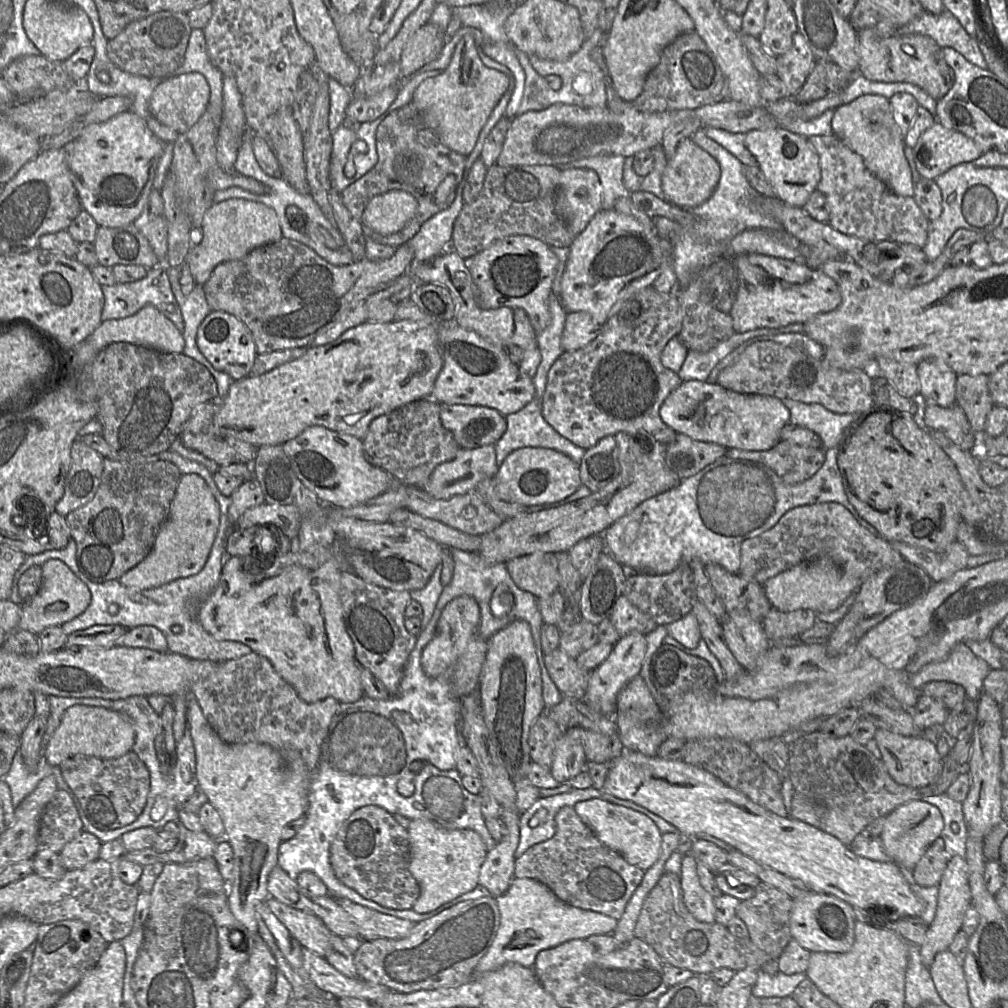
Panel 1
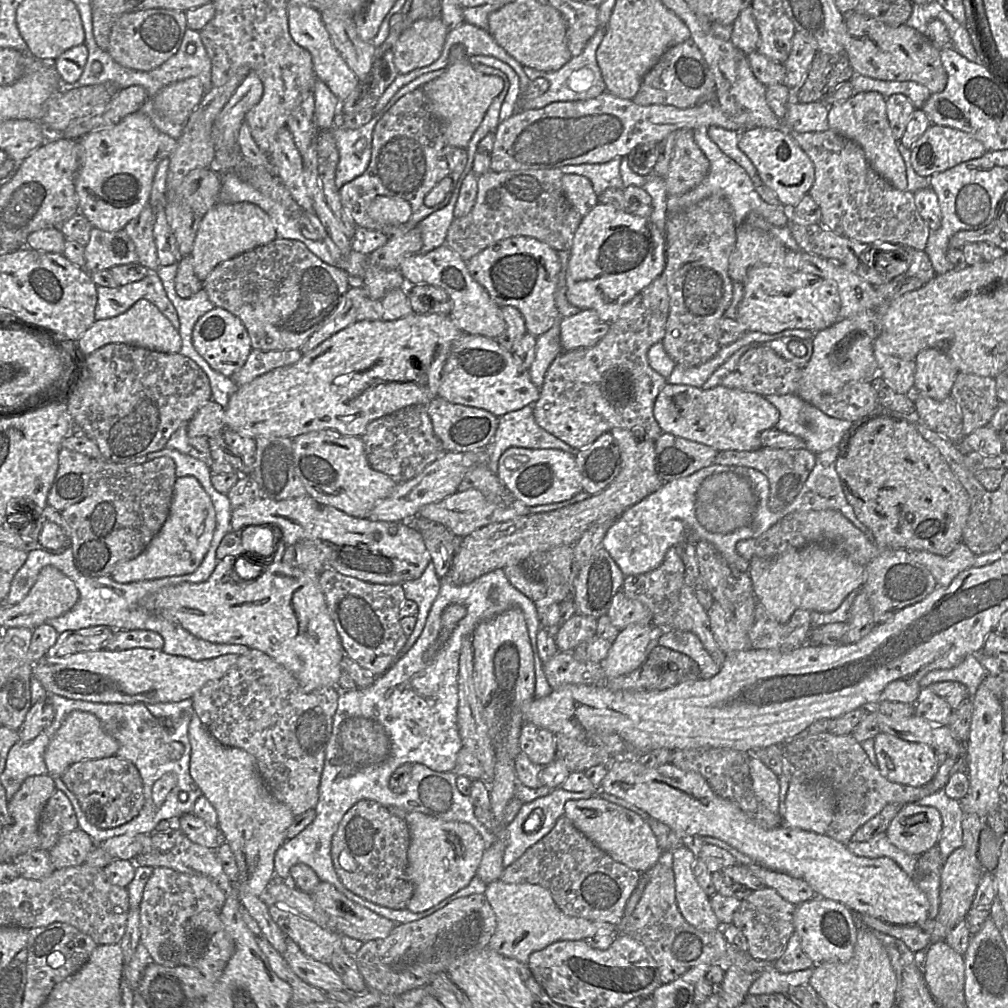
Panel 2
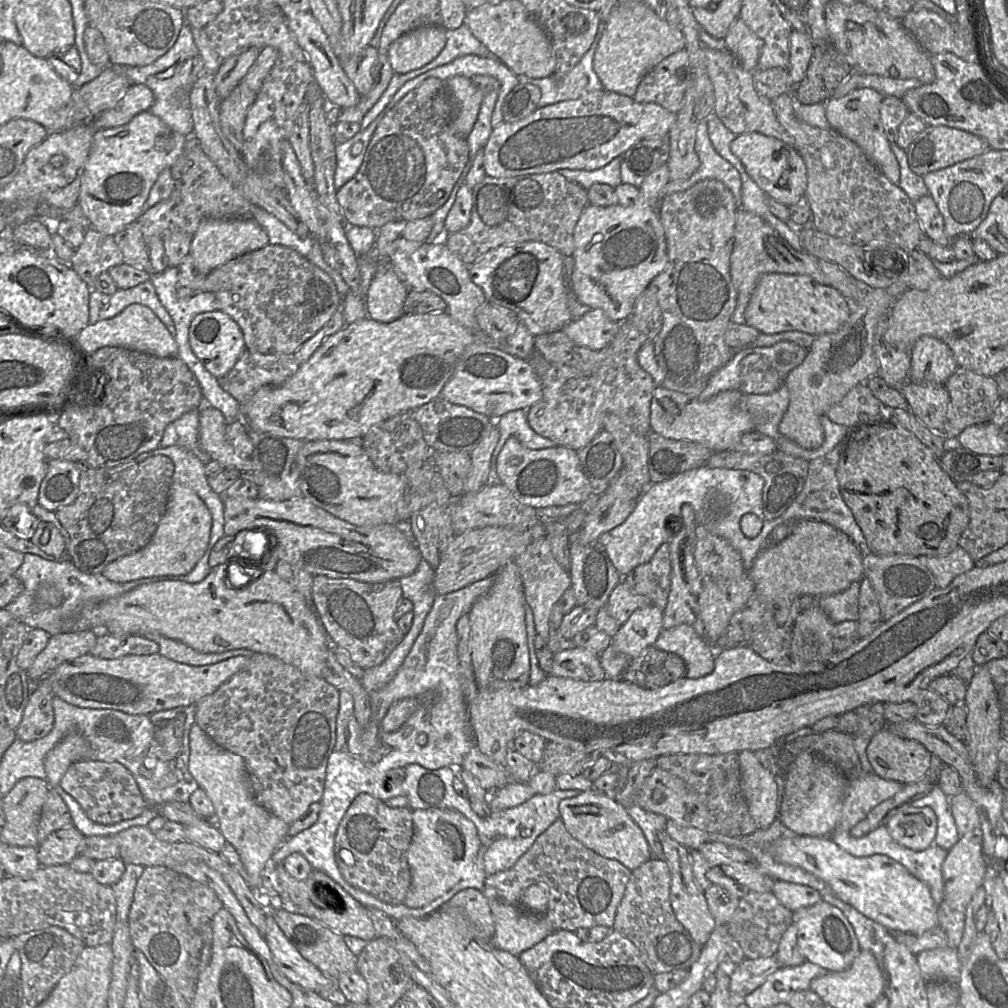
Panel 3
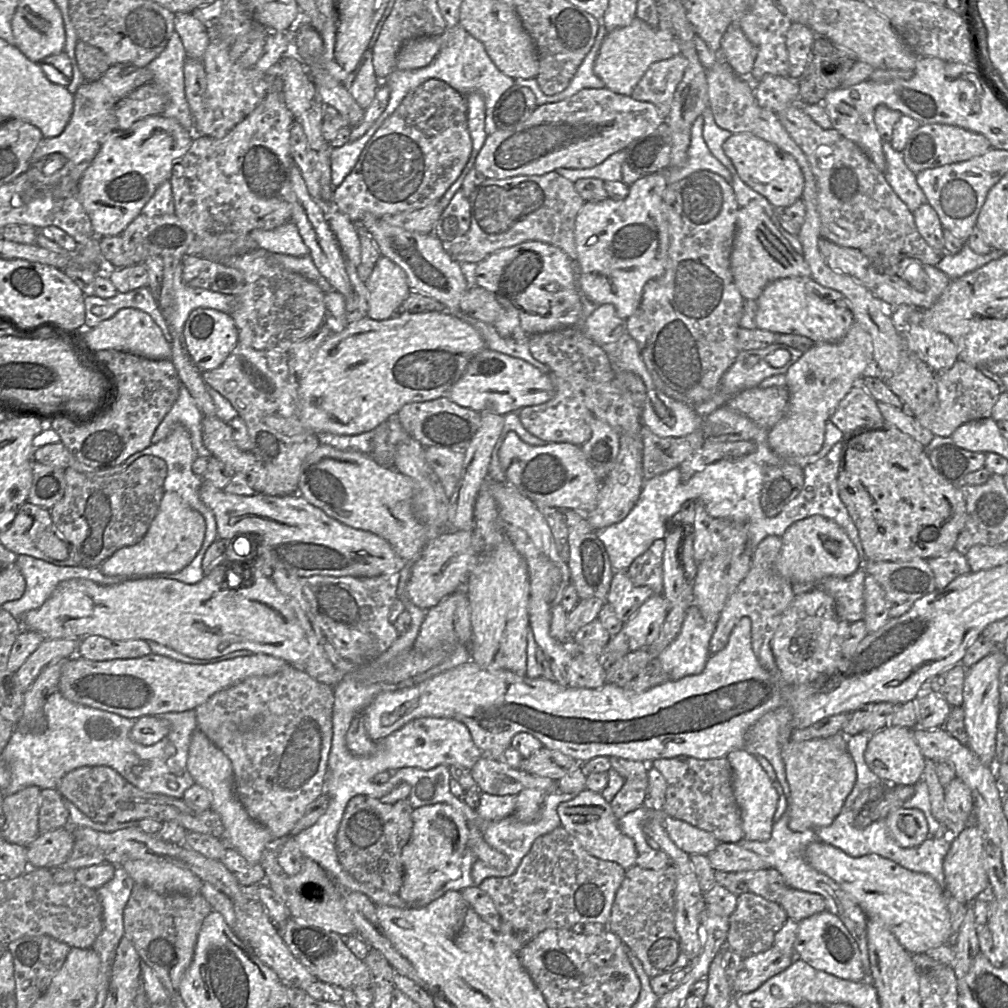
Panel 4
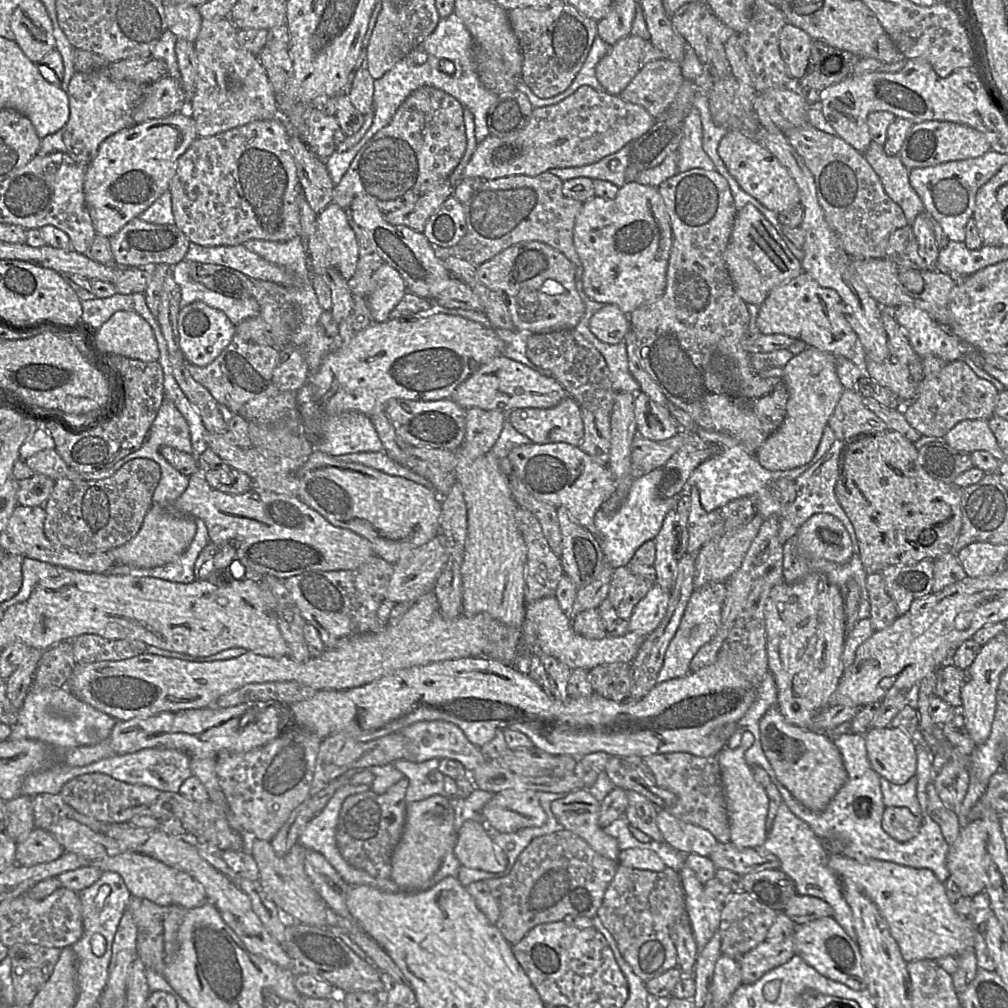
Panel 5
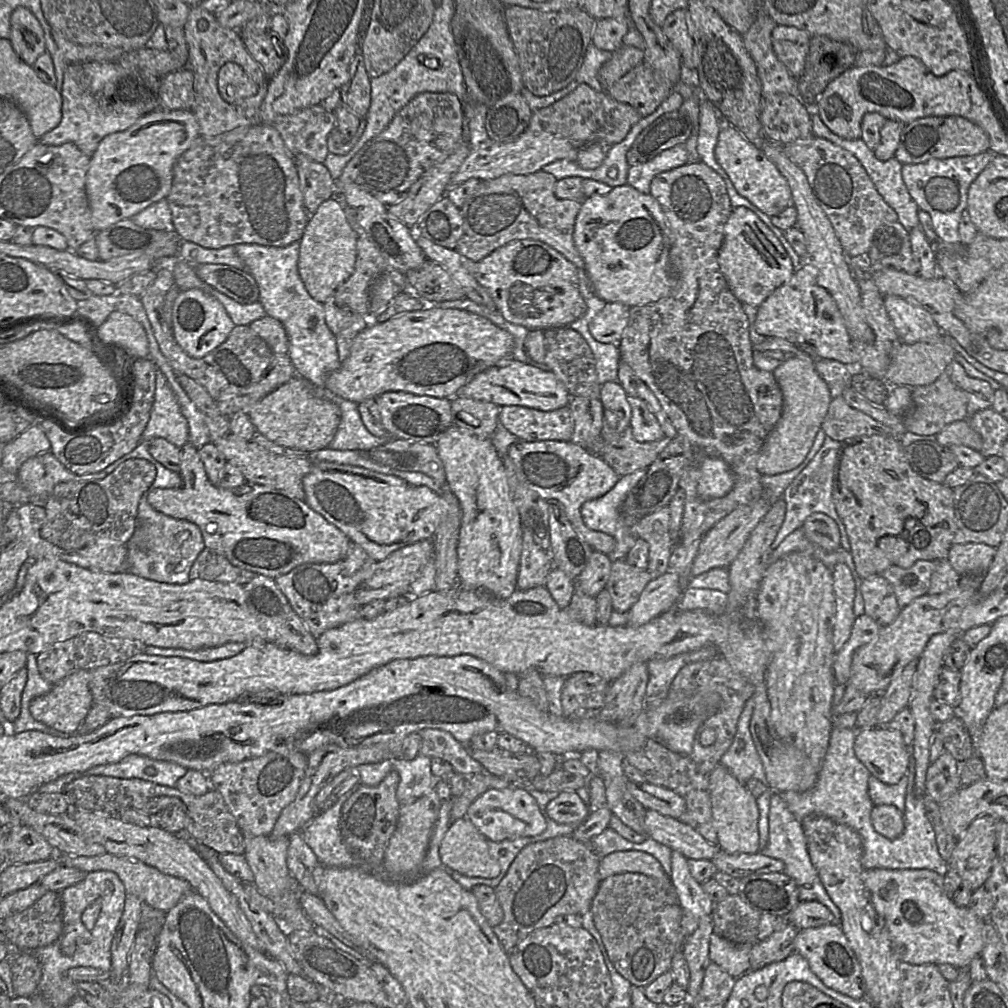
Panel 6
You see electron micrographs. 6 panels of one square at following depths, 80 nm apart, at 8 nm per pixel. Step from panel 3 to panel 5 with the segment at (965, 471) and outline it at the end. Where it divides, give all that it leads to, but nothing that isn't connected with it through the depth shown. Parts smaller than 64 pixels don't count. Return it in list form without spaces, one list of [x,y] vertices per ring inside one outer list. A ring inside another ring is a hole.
[[[923,437],[914,445],[924,470],[945,483],[953,484],[958,475],[974,467],[970,453],[952,448],[944,437]]]

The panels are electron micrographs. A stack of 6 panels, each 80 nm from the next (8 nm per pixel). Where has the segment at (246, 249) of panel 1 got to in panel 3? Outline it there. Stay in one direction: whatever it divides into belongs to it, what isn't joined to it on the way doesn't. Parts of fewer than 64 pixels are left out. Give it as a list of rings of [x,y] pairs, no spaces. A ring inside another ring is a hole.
[[[206,218],[193,235],[189,254],[194,259],[196,270],[202,275],[208,275],[214,269],[228,261],[240,255],[263,248],[268,244],[269,238],[266,231],[253,219]]]

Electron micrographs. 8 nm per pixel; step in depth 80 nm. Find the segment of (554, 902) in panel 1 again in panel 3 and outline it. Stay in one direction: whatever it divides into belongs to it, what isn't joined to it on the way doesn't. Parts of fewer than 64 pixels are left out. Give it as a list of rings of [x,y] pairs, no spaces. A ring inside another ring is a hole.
[[[537,883],[526,889],[522,897],[524,907],[505,903],[491,887],[484,887],[481,892],[488,899],[494,917],[495,934],[492,942],[498,949],[518,957],[522,952],[557,931],[553,923],[543,915],[549,902],[549,887],[545,883]]]

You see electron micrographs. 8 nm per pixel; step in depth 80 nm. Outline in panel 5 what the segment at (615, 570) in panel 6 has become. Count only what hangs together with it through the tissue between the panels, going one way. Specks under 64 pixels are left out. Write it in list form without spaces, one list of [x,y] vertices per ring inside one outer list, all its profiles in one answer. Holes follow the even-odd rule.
[[[627,566],[613,569],[607,599],[619,618],[629,620],[635,606],[654,583],[633,574]]]

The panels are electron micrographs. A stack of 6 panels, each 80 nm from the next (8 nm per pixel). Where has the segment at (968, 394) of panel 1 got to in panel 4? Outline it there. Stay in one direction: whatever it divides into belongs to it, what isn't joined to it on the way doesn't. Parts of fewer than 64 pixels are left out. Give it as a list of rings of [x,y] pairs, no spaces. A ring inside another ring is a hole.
[[[960,359],[948,369],[936,373],[937,402],[927,412],[913,415],[917,421],[934,435],[949,437],[962,424],[990,418],[1002,389],[981,370]]]

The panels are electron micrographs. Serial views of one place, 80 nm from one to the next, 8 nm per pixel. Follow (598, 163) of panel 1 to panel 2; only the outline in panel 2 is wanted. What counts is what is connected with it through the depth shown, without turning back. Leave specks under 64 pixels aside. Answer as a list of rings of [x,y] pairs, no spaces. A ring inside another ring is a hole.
[[[616,157],[603,164],[580,164],[562,166],[563,174],[576,174],[588,178],[597,195],[608,188],[623,189],[623,181],[620,175],[621,158]]]

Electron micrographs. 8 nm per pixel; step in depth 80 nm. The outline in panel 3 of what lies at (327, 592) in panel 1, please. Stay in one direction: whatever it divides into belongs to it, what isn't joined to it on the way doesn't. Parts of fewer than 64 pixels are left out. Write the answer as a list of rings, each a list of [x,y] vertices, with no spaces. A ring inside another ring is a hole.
[[[228,561],[222,564],[217,565],[214,568],[211,568],[209,574],[198,583],[187,583],[180,580],[161,580],[155,581],[148,584],[140,585],[116,598],[110,598],[102,602],[88,604],[80,607],[75,613],[73,613],[66,620],[66,631],[71,632],[80,632],[84,630],[95,630],[98,632],[105,632],[115,636],[123,635],[141,635],[144,636],[146,633],[159,634],[164,637],[178,640],[194,650],[200,653],[222,653],[228,650],[233,649],[249,649],[255,653],[262,653],[275,656],[280,660],[288,663],[302,673],[321,677],[322,670],[325,664],[325,661],[328,657],[329,652],[331,651],[332,644],[331,641],[323,628],[319,618],[311,604],[301,593],[299,593],[290,583],[282,579],[274,569],[266,569],[262,574],[255,580],[249,582],[247,585],[235,588],[228,584],[227,582],[227,568]]]

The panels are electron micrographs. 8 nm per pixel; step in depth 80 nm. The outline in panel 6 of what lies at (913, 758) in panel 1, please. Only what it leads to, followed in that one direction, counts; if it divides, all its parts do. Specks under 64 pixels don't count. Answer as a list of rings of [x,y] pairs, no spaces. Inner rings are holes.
[[[889,726],[857,729],[854,751],[871,776],[888,785],[897,784],[907,774],[912,759],[911,748],[905,744],[902,733]]]

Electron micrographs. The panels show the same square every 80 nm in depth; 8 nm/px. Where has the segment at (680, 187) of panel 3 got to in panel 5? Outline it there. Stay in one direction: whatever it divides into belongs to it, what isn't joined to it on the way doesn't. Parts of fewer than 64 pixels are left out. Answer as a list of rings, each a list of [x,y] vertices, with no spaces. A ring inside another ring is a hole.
[[[693,107],[684,118],[684,135],[678,147],[678,173],[692,169],[715,170],[714,163],[702,147],[700,112]]]

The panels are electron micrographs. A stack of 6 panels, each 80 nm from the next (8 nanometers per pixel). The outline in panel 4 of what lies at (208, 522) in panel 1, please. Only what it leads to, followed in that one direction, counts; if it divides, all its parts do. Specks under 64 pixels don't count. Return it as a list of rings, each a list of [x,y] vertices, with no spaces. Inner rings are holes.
[[[167,491],[145,536],[137,544],[116,551],[99,568],[106,576],[178,572],[196,557],[203,544],[205,532],[203,515],[188,506],[178,493]]]

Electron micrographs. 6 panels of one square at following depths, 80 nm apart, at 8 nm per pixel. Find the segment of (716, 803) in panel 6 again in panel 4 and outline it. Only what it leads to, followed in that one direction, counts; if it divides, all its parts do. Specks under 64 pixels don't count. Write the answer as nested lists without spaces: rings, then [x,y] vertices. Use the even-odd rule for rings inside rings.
[[[735,749],[726,755],[732,767],[732,786],[737,804],[741,811],[743,839],[766,841],[772,831],[773,816],[778,802],[778,793],[773,782],[760,765],[757,757],[745,749]]]

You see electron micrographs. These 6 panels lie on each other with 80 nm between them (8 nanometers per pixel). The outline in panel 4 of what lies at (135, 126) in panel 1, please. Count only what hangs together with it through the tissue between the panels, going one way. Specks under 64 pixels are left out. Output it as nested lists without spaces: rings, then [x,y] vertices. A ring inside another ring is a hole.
[[[163,114],[147,116],[125,130],[111,132],[85,170],[78,187],[78,199],[88,214],[94,235],[97,237],[120,235],[141,214],[157,188],[170,180],[174,164],[188,151],[194,137],[193,130],[185,129],[176,119]]]

